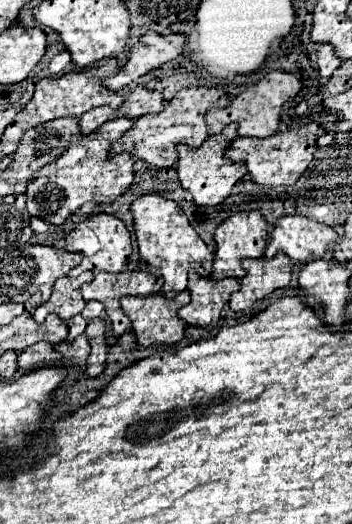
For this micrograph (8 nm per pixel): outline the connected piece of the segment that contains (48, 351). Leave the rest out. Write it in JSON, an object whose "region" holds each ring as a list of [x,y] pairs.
{"region":[[[41,341],[27,347],[18,355],[18,367],[31,371],[43,366],[57,366],[61,364],[62,358],[53,344]]]}

